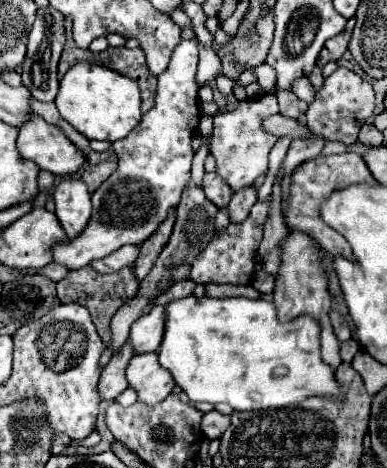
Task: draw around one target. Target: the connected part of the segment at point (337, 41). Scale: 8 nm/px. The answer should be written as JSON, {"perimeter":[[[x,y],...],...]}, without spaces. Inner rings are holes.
{"perimeter":[[[349,19],[349,21],[347,21],[347,27],[343,29],[343,33],[331,37],[331,39],[325,43],[325,47],[321,49],[319,59],[317,59],[317,65],[319,65],[319,67],[323,67],[327,61],[337,61],[337,59],[347,51],[347,45],[349,45],[353,27],[355,27],[355,19]]]}

